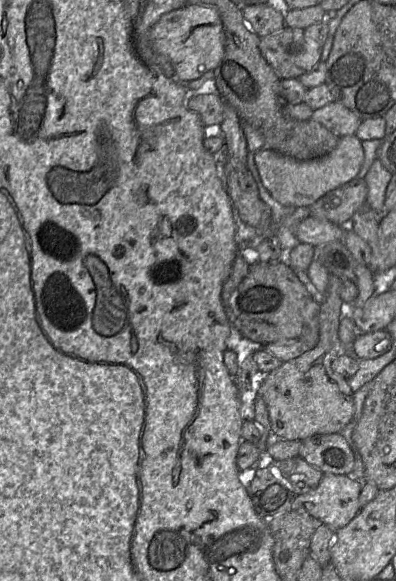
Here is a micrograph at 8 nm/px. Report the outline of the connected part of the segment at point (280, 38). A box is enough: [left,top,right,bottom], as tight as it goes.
[260,27,321,80]

